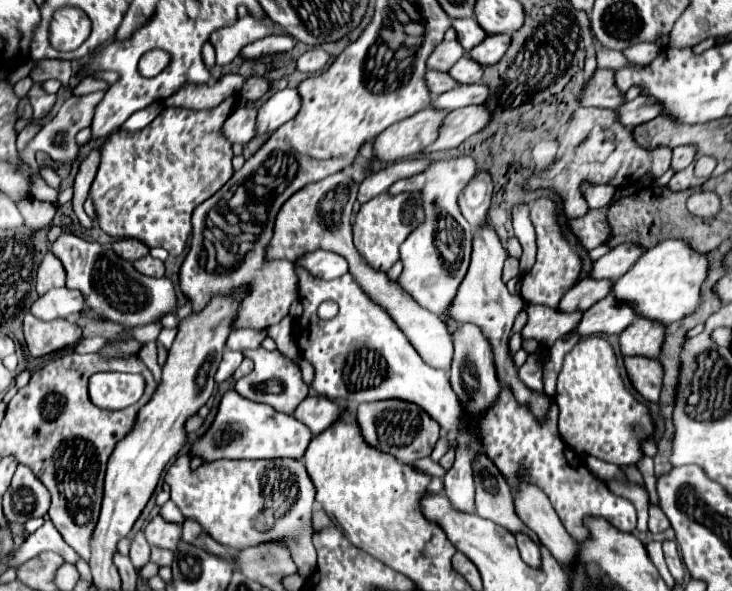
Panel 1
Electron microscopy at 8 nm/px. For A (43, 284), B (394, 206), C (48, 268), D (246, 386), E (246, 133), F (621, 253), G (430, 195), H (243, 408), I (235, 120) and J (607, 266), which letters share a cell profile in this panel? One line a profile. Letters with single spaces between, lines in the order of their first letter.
A C
B
D
E I
F J
G
H

